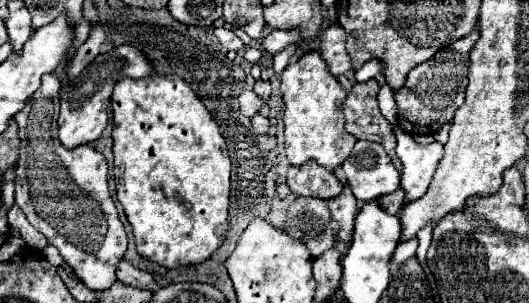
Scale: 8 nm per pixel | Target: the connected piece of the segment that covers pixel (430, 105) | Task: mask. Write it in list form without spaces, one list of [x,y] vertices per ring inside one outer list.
[[[472,30],[468,36],[456,40],[444,50],[436,52],[428,62],[416,66],[404,88],[400,88],[394,98],[398,106],[398,124],[408,134],[434,134],[440,126],[448,124],[454,112],[464,104],[464,92],[468,86],[468,66],[470,66],[470,50],[480,38],[478,30]]]

